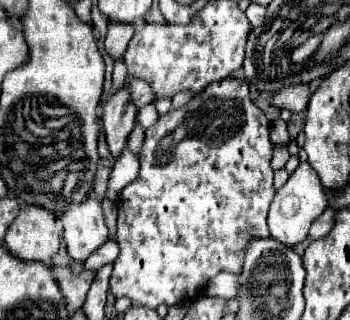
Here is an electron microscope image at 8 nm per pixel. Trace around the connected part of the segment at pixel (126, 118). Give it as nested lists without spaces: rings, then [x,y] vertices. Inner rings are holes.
[[[124,86],[120,92],[110,96],[104,104],[104,114],[102,114],[102,126],[106,134],[106,144],[108,150],[114,158],[120,158],[126,140],[134,128],[134,118],[136,118],[136,106],[130,102],[128,86]]]

